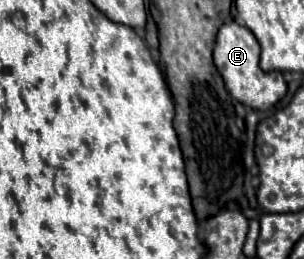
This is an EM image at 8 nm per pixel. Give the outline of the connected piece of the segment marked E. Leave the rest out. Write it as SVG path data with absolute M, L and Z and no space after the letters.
M227 22L219 28L213 60L227 86L227 92L249 108L269 110L287 94L287 84L279 72L263 72L259 68L259 42L251 30L237 22Z

